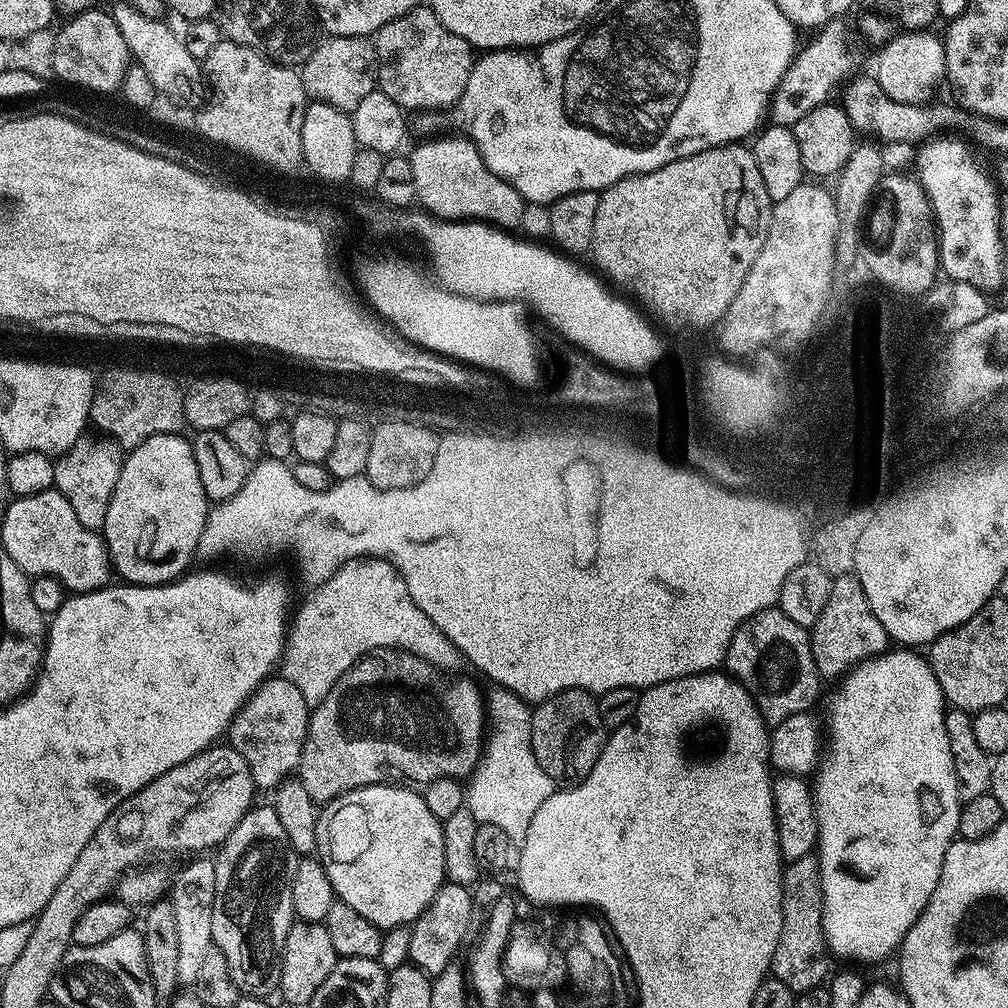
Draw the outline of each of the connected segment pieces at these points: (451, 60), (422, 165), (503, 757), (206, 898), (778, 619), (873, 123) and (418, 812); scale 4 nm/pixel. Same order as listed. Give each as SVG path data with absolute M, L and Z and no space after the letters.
M421 6L400 16L394 22L382 26L374 34L376 45L376 79L379 91L384 92L399 108L416 112L432 112L435 108L448 108L459 105L464 97L466 82L470 82L470 74L474 63L474 49L466 42L466 38L458 38L432 13L431 7Z
M464 136L428 140L410 152L419 207L445 222L483 222L501 230L519 229L526 207L524 197L488 169L475 143Z
M489 691L486 696L491 732L480 763L467 781L466 807L477 824L499 826L512 845L519 846L524 843L526 830L530 830L530 820L538 814L538 806L552 796L554 785L546 770L538 766L538 758L534 758L532 708L512 692L492 691L496 692Z
M202 856L186 865L170 884L170 899L173 904L176 934L178 935L178 966L176 967L179 985L195 985L203 959L213 947L212 904L214 904L214 887L217 882L217 870L213 859Z
M776 606L751 616L736 631L730 642L726 668L739 680L740 687L756 699L760 713L772 726L809 711L820 696L822 677L814 662L809 629L798 626L798 622L790 622L790 618Z
M869 78L864 88L856 88L848 96L846 111L853 129L857 133L870 132L879 141L889 140L892 144L912 144L923 142L935 134L952 130L960 120L959 112L948 104L929 102L918 105L907 105L906 102L896 102L888 97L885 90L875 78Z
M371 784L369 788L345 792L327 801L318 812L315 855L326 870L326 878L330 878L335 899L346 906L354 906L362 918L381 930L411 925L446 880L441 821L426 810L423 795L408 786Z

